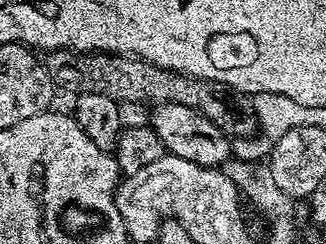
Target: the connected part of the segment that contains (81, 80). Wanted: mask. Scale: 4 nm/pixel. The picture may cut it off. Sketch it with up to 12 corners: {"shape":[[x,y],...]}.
{"shape":[[46,52],[55,89],[188,106],[224,135],[259,131],[215,80],[113,54]]}

